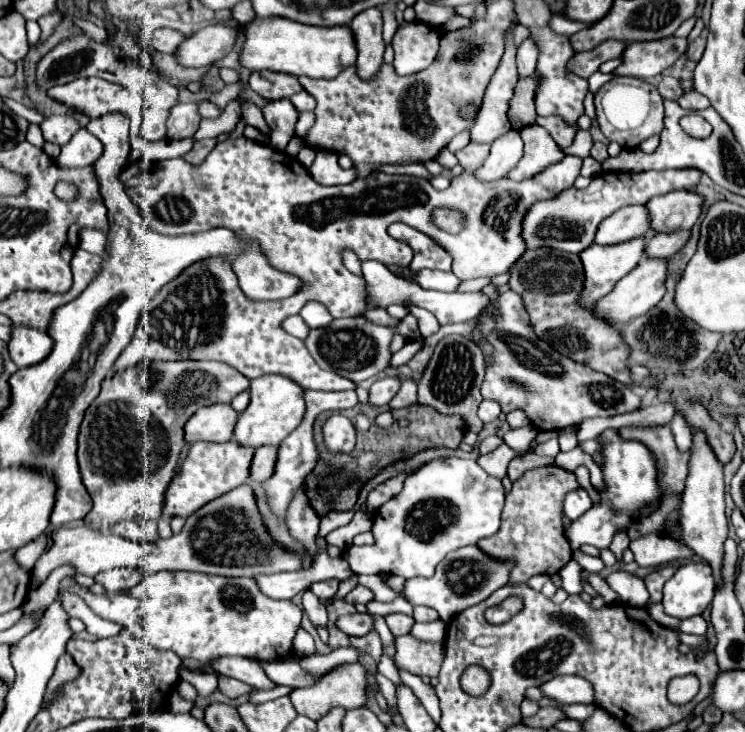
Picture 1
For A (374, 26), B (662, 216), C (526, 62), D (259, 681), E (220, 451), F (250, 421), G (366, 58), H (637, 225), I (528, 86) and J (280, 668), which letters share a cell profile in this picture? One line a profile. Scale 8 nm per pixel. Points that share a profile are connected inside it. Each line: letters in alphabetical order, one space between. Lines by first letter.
A G
B
C
D
E
F
H
I
J

